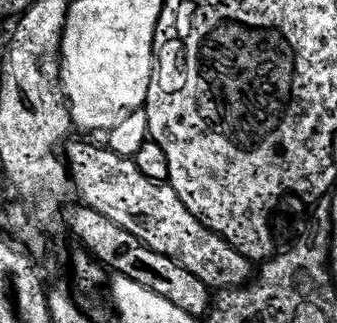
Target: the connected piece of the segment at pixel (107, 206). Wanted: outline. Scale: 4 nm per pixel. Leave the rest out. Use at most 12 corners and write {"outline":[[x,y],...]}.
{"outline":[[66,143],[84,207],[179,262],[210,290],[250,260],[168,182],[107,146]]}

